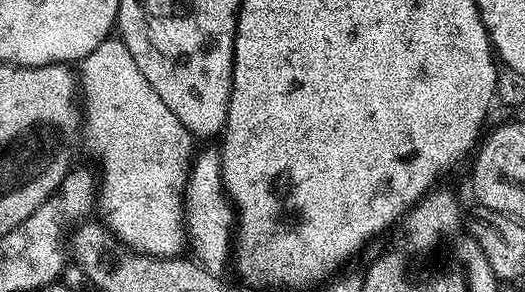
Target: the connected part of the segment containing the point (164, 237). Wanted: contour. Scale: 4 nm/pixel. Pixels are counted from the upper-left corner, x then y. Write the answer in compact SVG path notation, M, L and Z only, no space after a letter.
M120 39L99 43L91 55L79 62L79 105L83 110L83 141L85 137L90 155L101 164L95 209L101 212L100 220L105 228L132 252L143 253L146 257L178 256L184 250L181 248L187 245L185 185L195 160L194 136L159 99Z

